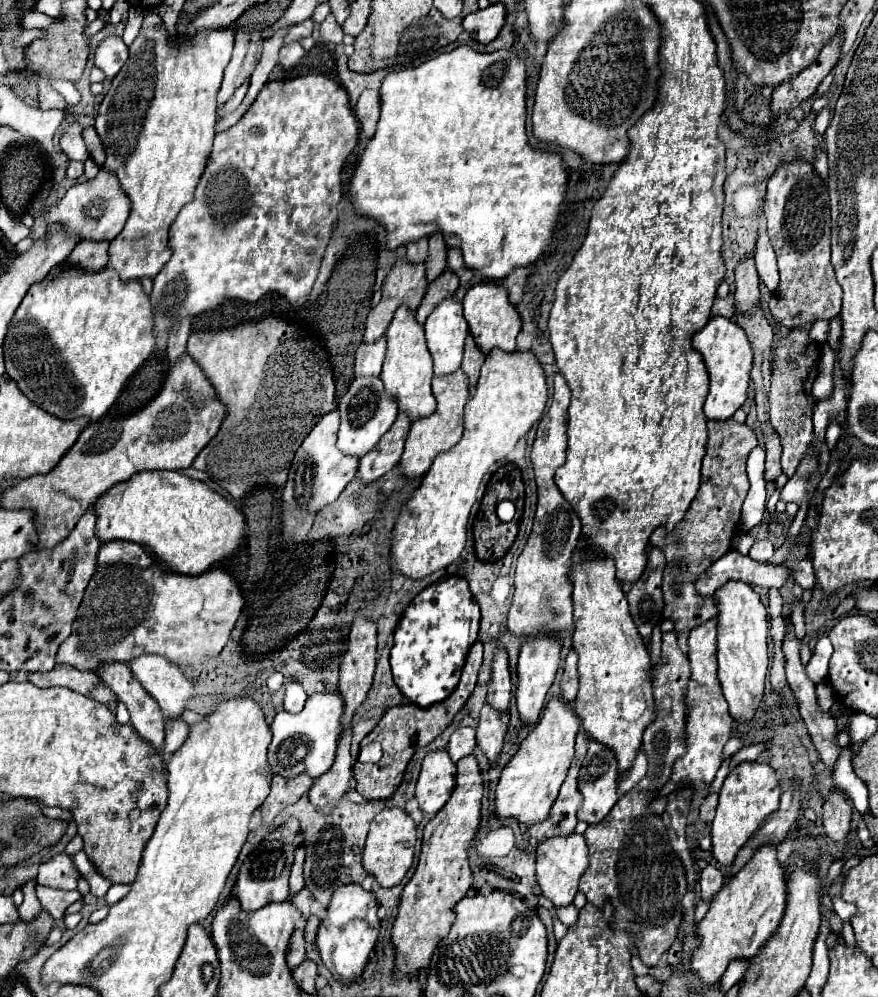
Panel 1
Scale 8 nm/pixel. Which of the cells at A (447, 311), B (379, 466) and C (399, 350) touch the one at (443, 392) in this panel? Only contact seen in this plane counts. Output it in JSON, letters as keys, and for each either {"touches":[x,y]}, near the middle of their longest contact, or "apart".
{"A":{"touches":[446,374]},"B":{"touches":[404,443]},"C":{"touches":[434,398]}}

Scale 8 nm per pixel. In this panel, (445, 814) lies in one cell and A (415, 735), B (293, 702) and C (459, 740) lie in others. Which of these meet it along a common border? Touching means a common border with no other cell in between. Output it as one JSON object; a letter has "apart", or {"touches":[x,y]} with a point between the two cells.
{"A":"apart","B":"apart","C":{"touches":[464,756]}}

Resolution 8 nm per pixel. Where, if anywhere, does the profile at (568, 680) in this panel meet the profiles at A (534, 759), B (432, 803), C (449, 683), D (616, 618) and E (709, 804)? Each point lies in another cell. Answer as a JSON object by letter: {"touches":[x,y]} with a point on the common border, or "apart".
{"A":{"touches":[566,701]},"B":"apart","C":"apart","D":{"touches":[577,674]},"E":"apart"}

